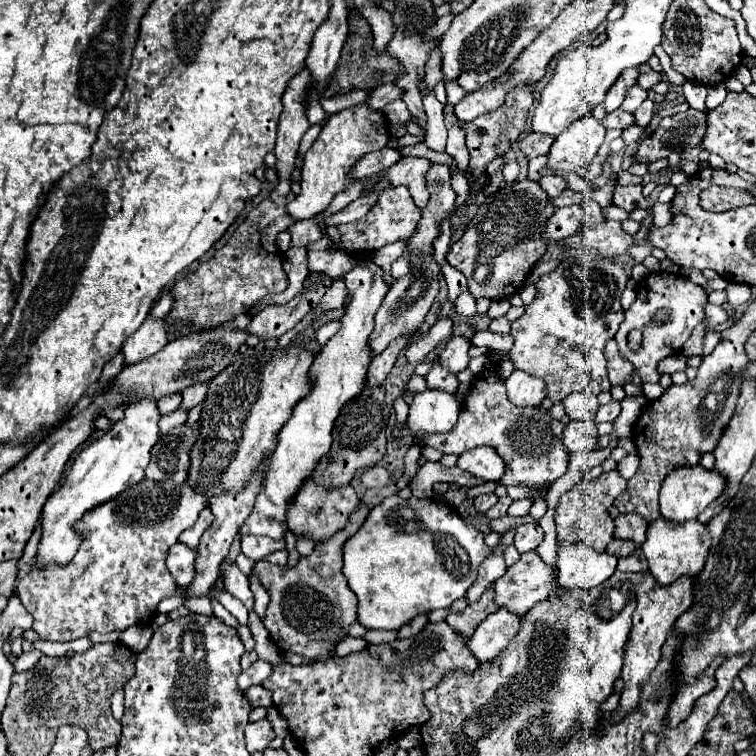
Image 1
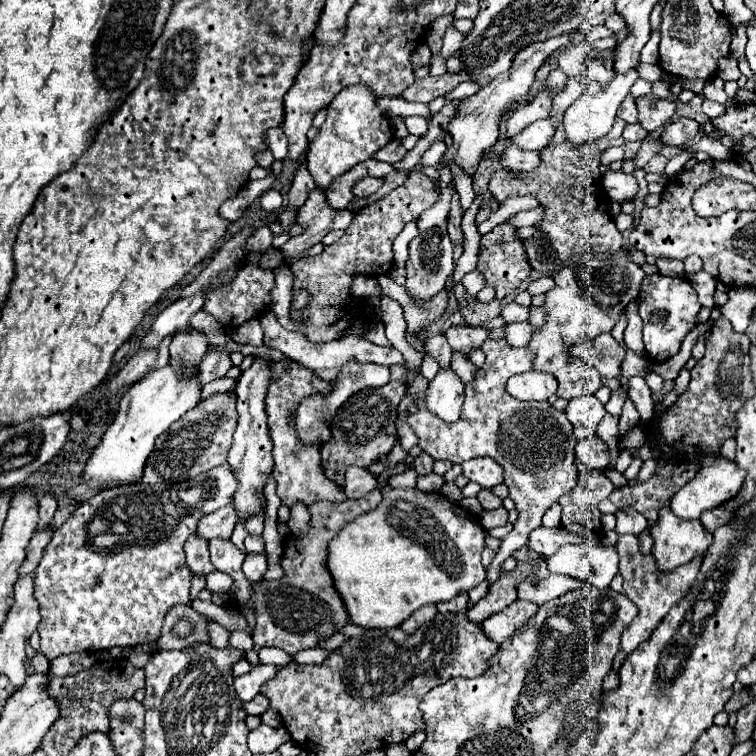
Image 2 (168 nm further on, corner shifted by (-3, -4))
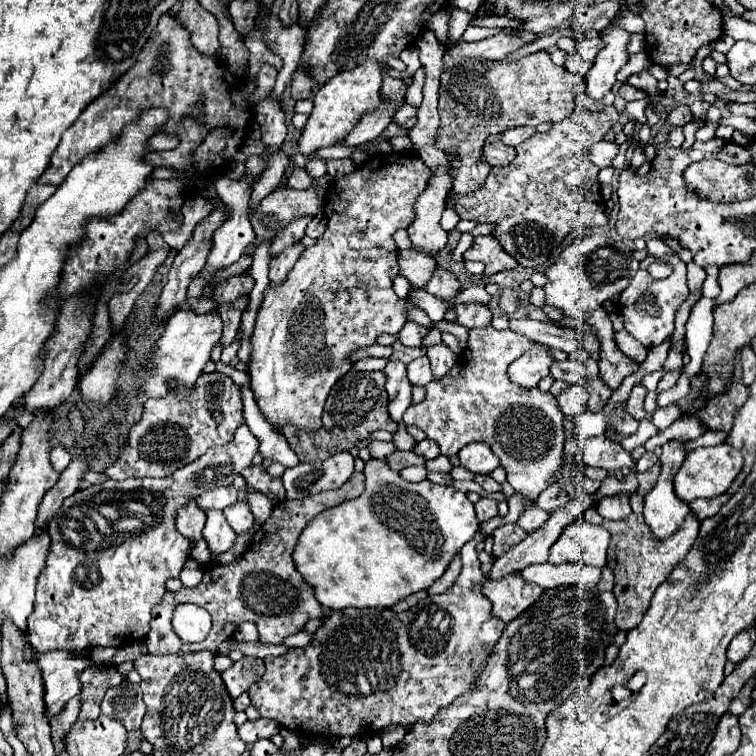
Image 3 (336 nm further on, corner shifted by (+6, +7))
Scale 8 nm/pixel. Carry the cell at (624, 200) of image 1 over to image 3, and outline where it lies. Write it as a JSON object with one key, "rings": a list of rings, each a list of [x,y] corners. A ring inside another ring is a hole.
{"rings":[[[599,141],[599,143],[591,145],[591,149],[589,149],[589,159],[591,159],[599,169],[603,169],[603,167],[611,167],[611,161],[615,159],[617,153],[619,153],[617,143],[613,143],[613,141]]]}

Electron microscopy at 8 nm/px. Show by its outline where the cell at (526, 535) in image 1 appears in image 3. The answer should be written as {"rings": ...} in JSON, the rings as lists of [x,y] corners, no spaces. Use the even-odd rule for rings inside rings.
{"rings":[[[533,503],[533,505],[529,505],[529,507],[523,511],[523,515],[519,517],[517,523],[519,523],[525,531],[535,531],[535,529],[539,529],[539,527],[543,525],[543,521],[547,521],[547,517],[549,517],[549,513],[543,511],[541,507],[537,507],[537,505]]]}

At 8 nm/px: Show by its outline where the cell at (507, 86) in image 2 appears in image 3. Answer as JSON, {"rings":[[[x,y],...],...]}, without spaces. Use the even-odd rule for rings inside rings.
{"rings":[[[439,167],[439,171],[429,179],[427,189],[415,203],[417,219],[407,229],[413,249],[425,255],[435,255],[447,245],[447,233],[441,229],[439,219],[443,213],[445,195],[451,191],[451,167]]]}

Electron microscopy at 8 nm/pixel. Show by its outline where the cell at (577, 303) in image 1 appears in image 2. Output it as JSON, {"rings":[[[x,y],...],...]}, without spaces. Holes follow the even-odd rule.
{"rings":[[[614,254],[598,256],[578,264],[568,264],[554,276],[554,280],[556,286],[546,292],[544,300],[546,320],[542,326],[534,328],[526,348],[534,356],[532,370],[552,374],[558,380],[556,396],[572,400],[584,394],[594,394],[598,388],[602,388],[602,380],[594,366],[584,364],[584,360],[576,360],[576,356],[572,356],[568,348],[572,344],[582,344],[594,340],[604,332],[610,332],[618,316],[624,312],[626,304],[638,298],[644,272],[624,254]]]}

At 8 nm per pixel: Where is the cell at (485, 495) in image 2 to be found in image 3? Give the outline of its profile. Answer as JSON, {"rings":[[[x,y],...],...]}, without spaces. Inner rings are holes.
{"rings":[[[475,475],[475,481],[489,493],[495,493],[495,491],[501,491],[501,485],[491,477],[491,475]]]}

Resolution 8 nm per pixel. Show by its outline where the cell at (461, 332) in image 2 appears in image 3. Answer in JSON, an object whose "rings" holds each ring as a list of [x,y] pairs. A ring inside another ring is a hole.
{"rings":[[[459,303],[455,305],[455,315],[457,315],[457,321],[459,325],[467,327],[467,329],[473,329],[473,327],[487,327],[491,325],[491,311],[487,305],[481,305],[481,303]]]}

